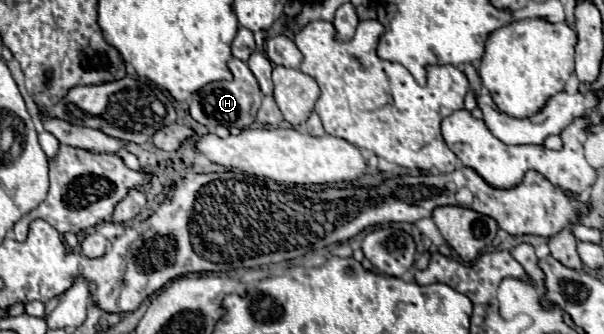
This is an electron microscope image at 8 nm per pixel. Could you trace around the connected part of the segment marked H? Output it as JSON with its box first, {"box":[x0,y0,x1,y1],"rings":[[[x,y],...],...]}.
{"box":[190,58,262,128],"rings":[[[232,58],[228,62],[232,74],[234,74],[234,80],[232,82],[212,82],[212,84],[206,84],[202,90],[198,90],[192,100],[190,100],[190,116],[204,124],[206,128],[216,128],[216,126],[226,126],[226,128],[250,128],[254,124],[254,114],[252,114],[252,106],[256,100],[262,98],[260,94],[260,88],[258,88],[258,82],[254,80],[254,74],[250,72],[250,68],[246,66],[246,62],[238,60],[238,58]]]}

